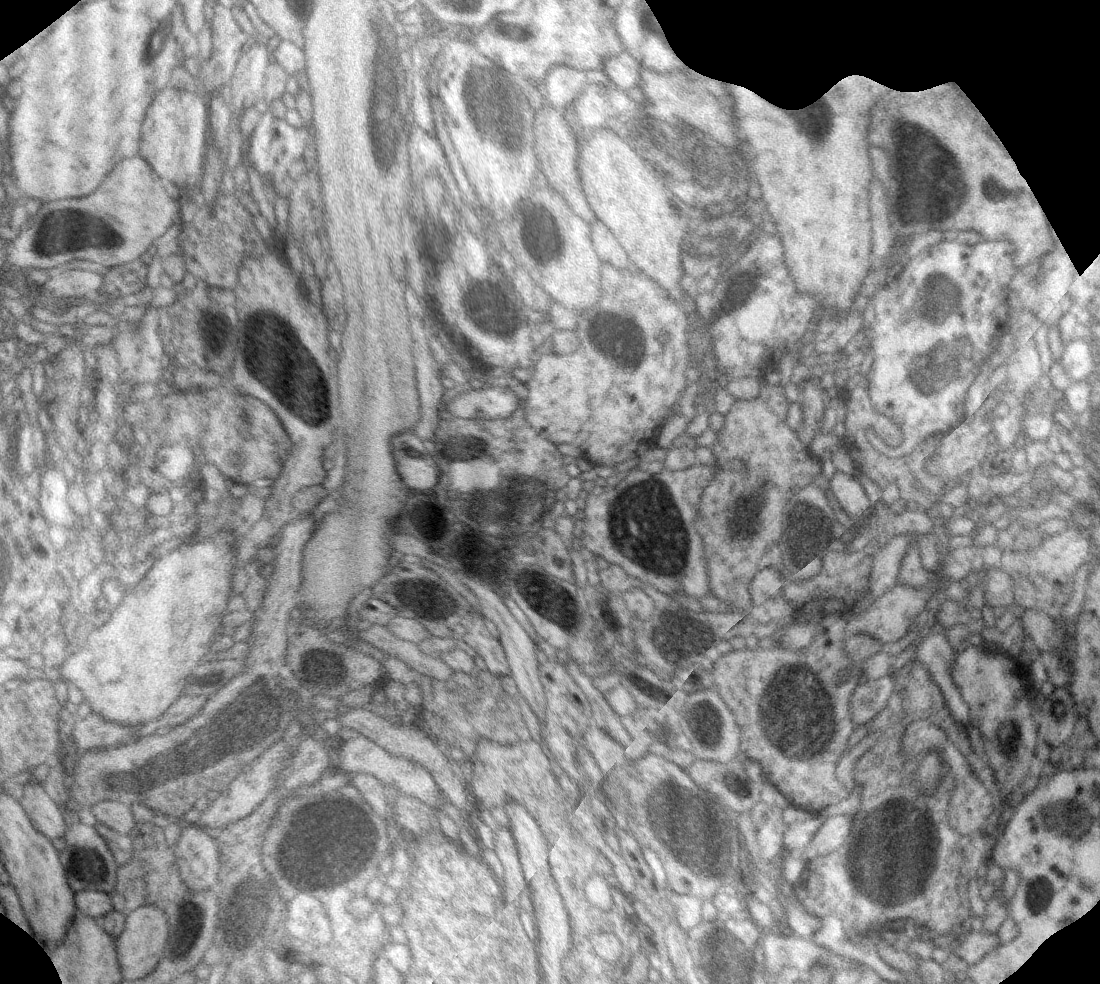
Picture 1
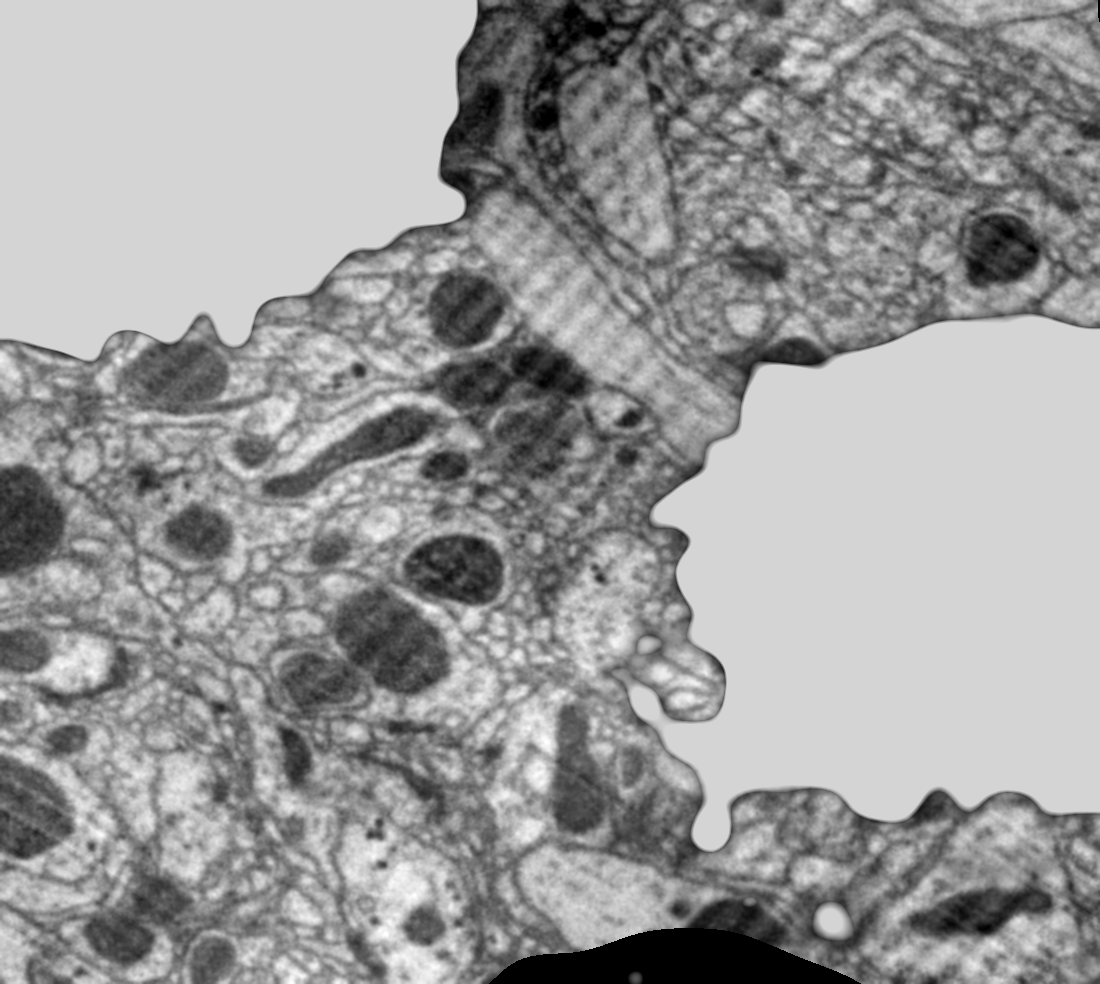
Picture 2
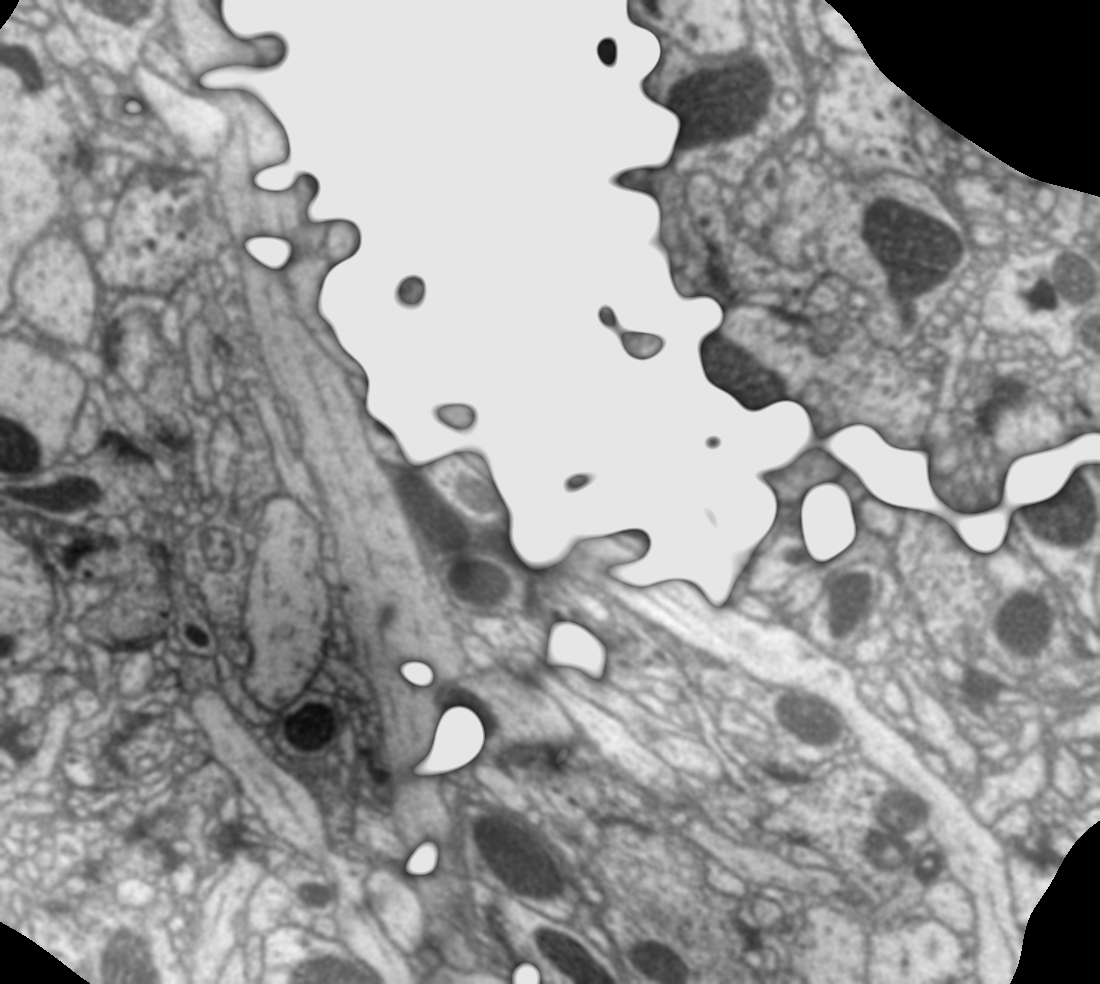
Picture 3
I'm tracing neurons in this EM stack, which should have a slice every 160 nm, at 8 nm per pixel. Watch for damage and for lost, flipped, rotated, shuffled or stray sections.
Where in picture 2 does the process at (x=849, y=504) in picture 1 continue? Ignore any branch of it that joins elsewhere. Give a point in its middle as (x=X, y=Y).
(x=348, y=731)

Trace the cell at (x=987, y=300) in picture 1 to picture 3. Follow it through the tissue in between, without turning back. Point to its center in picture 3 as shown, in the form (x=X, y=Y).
(x=861, y=108)

